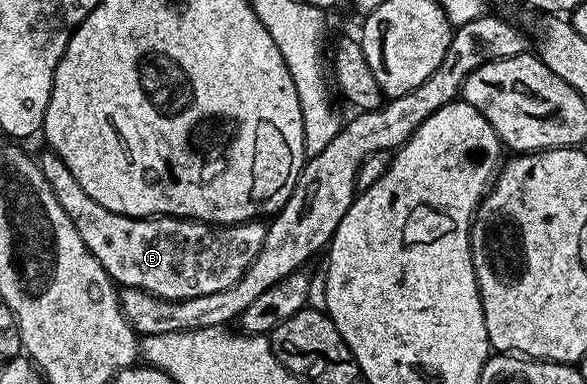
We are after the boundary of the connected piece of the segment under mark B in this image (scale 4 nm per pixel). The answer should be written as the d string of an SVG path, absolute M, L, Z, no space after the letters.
M46 152L46 155L40 158L40 165L60 208L64 208L76 232L80 232L80 240L84 240L88 252L92 252L92 256L100 260L104 272L108 272L108 276L119 287L131 286L173 302L188 300L194 296L208 296L212 292L224 292L224 288L232 288L232 284L240 281L264 244L266 226L261 221L240 222L236 226L220 226L208 222L195 222L193 218L169 216L129 218L96 204L96 200L92 200L88 192L84 192L84 188L76 184L76 176L68 172L60 156Z

